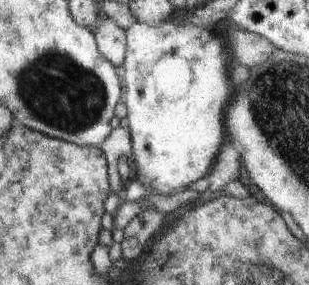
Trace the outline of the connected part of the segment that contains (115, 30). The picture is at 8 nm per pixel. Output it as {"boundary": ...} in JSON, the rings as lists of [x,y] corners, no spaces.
{"boundary":[[[102,16],[93,33],[100,53],[115,67],[122,65],[126,53],[126,32],[110,18]]]}

